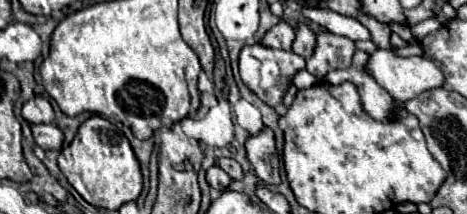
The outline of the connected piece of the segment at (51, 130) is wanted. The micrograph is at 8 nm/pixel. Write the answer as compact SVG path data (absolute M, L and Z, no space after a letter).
M36 124L32 126L32 136L42 150L60 150L64 140L64 134L56 124Z

